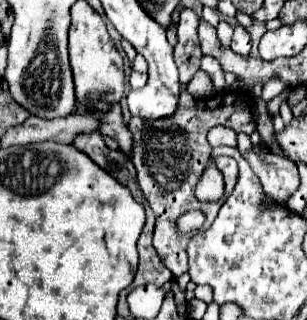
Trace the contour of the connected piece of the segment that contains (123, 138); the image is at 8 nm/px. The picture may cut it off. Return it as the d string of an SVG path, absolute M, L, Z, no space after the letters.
M114 104L114 108L110 112L104 112L104 114L92 114L96 118L102 120L102 126L100 126L100 134L102 136L110 136L118 142L118 148L130 156L132 148L134 148L134 138L128 130L128 126L124 124L122 120L122 112L120 112L120 104Z

